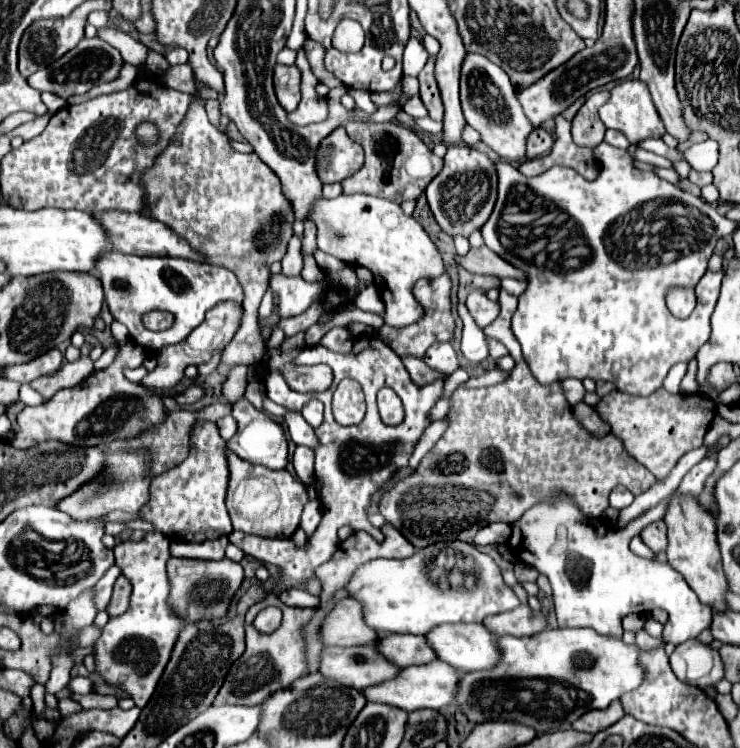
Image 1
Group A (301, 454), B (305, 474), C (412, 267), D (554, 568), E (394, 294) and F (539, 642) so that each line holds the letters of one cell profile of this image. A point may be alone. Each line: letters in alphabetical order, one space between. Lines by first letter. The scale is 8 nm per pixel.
A B
C E
D
F

